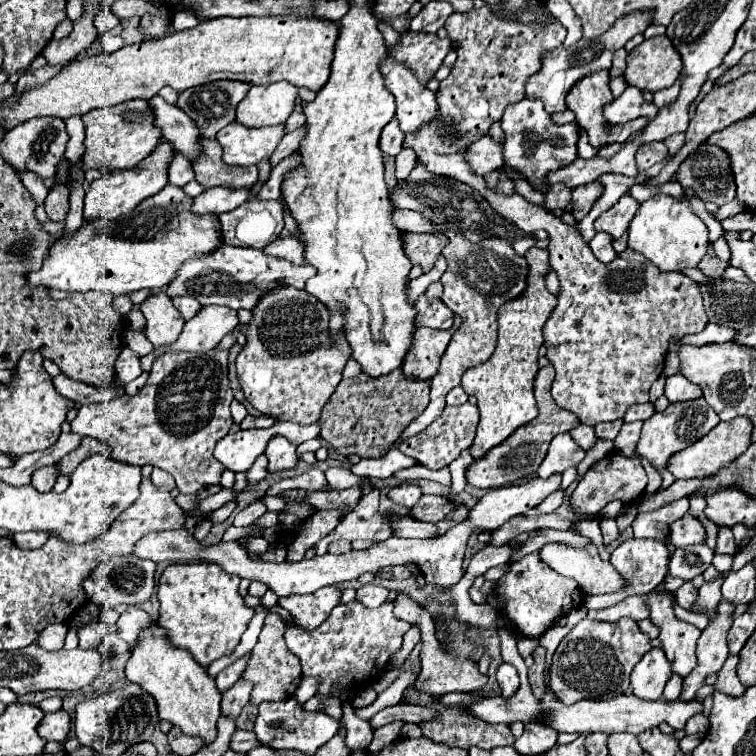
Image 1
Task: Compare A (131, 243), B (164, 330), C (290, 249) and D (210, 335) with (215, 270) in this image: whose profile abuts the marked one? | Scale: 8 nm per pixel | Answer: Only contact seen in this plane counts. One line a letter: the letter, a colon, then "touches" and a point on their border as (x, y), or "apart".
A: touches (190, 258)
B: touches (167, 295)
C: touches (282, 257)
D: touches (220, 305)

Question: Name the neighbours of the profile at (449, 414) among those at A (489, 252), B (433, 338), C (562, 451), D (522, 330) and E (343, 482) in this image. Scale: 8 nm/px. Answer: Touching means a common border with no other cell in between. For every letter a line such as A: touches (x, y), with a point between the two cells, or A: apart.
A: touches (426, 426)
B: apart
C: apart
D: touches (476, 426)
E: apart

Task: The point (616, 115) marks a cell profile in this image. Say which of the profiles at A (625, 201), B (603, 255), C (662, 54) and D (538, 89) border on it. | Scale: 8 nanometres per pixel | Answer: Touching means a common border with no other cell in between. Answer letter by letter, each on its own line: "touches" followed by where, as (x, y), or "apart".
A: apart
B: apart
C: touches (637, 88)
D: apart

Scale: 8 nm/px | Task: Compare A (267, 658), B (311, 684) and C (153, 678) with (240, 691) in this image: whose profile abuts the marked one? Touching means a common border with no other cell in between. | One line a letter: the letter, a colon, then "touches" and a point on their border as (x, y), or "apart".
A: touches (251, 689)
B: apart
C: touches (219, 703)

